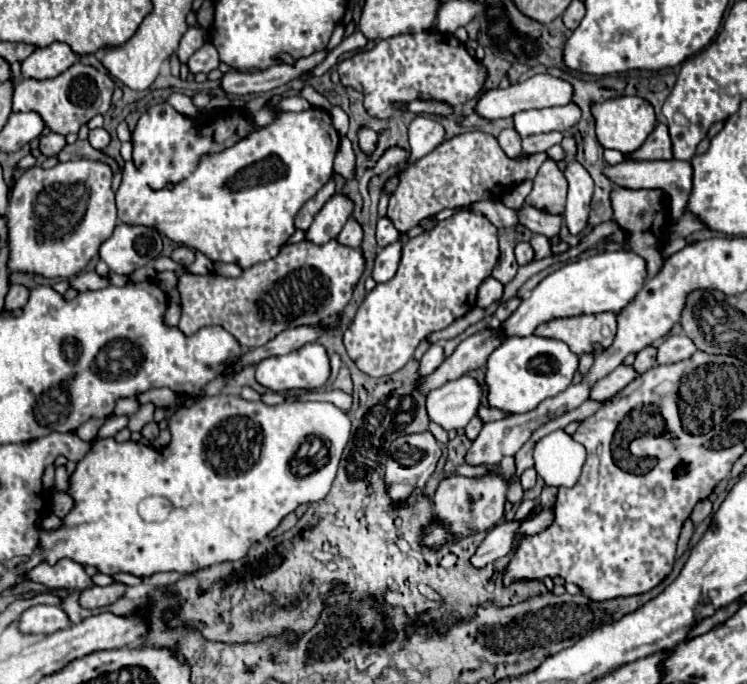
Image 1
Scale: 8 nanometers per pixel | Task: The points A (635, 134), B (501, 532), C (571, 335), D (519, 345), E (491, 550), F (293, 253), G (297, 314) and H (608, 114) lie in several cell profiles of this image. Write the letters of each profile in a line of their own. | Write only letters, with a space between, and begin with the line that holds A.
A H
B E
C
D
F G

